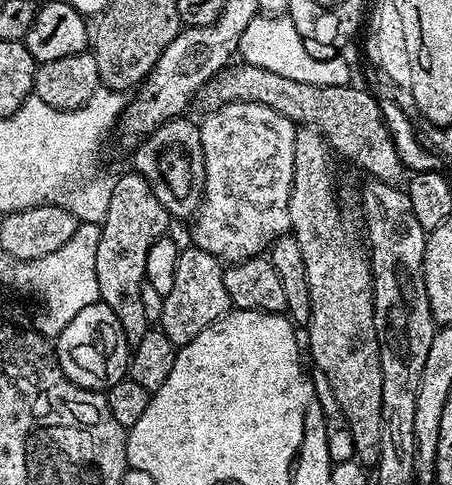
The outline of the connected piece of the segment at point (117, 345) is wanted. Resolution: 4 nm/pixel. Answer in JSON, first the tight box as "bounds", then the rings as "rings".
{"bounds":[55,302,131,390],"rings":[[[100,302],[91,306],[83,306],[65,329],[55,337],[57,361],[71,382],[80,388],[107,390],[115,386],[115,382],[126,379],[131,359],[131,345],[127,334],[123,334],[123,326],[119,326],[119,318],[115,318],[115,310]]]}

